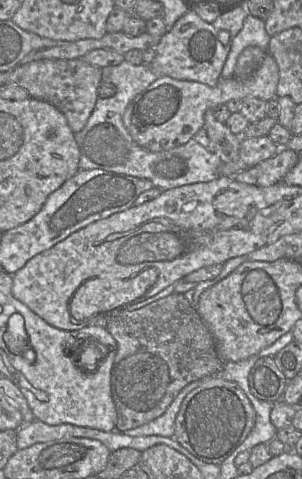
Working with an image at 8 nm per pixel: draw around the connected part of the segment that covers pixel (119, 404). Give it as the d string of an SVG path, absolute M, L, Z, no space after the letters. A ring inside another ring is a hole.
M174 292L137 309L115 312L109 316L107 330L117 342L111 371L111 395L116 409L115 429L119 432L137 428L160 417L186 385L215 375L224 364L216 351L212 333L182 293Z

